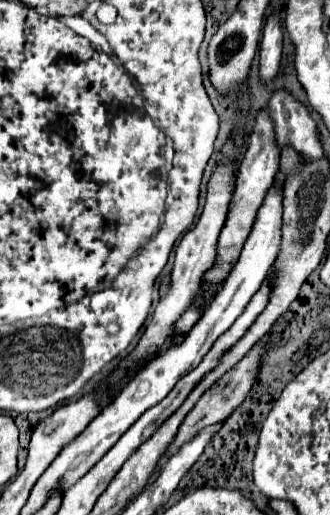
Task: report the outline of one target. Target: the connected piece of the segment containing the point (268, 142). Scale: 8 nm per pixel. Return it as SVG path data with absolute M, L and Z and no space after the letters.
M264 107L264 109L258 111L256 125L254 125L254 131L250 135L250 145L248 145L248 151L246 151L244 161L240 165L238 177L236 177L236 191L234 191L234 197L232 197L232 205L230 205L230 211L228 211L226 225L224 225L222 233L220 233L220 239L218 239L216 261L206 271L202 281L218 283L234 267L234 263L240 257L240 251L244 247L244 241L248 239L248 235L252 231L252 225L254 225L254 219L256 219L256 211L262 205L264 193L272 185L272 179L276 175L276 167L280 167L278 161L280 161L280 151L276 151L276 147L272 147L272 119L268 119L268 107Z

